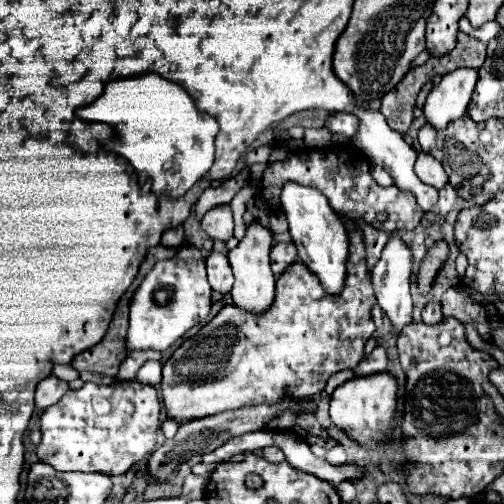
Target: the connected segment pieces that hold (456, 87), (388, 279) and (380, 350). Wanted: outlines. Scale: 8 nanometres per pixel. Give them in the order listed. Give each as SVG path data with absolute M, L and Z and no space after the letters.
M458 68L456 72L442 76L442 82L428 92L422 106L426 124L436 130L444 130L446 124L456 118L462 118L468 108L476 80L478 72L470 68Z
M390 236L386 242L380 260L372 268L372 284L374 294L384 310L384 314L392 320L394 332L400 332L406 324L412 322L412 296L410 296L410 274L412 274L412 250L400 236Z
M378 344L374 348L374 352L370 356L366 356L360 366L356 366L356 374L358 376L368 376L368 374L376 374L376 372L384 372L388 366L388 352L382 344Z

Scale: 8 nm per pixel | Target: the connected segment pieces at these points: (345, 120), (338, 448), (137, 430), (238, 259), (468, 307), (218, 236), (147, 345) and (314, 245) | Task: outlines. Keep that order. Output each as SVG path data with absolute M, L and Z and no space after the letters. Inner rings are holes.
M336 112L334 116L330 116L330 118L326 120L326 124L328 124L328 128L330 128L332 132L342 134L342 136L346 136L346 138L354 138L356 132L358 132L360 120L358 120L358 116L354 116L354 114Z
M341 444L335 445L326 453L326 460L334 465L340 466L347 460L346 452Z
M136 380L98 386L86 382L80 390L68 390L40 420L42 442L38 444L40 462L56 470L124 474L132 464L156 450L160 430L160 398L154 386Z
M254 220L246 228L246 236L240 240L240 244L228 252L228 260L236 278L232 288L232 300L236 306L252 314L266 312L274 300L276 276L270 270L270 258L268 258L270 248L272 248L272 232L264 224L260 224L260 220Z
M448 288L442 296L442 312L444 312L444 316L452 316L452 318L460 320L462 324L472 322L478 328L478 332L482 332L482 336L486 340L490 338L490 330L484 322L486 314L482 312L482 306L480 304L476 306L476 302L468 300L468 296L464 296L462 292L456 292L454 288Z
M230 204L210 208L208 214L204 214L204 218L202 218L200 224L202 224L202 228L208 232L208 236L214 238L214 240L222 240L222 242L224 242L224 240L232 238L234 220L232 220Z
M182 246L174 258L160 260L134 292L130 304L130 328L126 348L132 350L168 350L186 330L206 320L212 304L212 288L206 280L206 254L194 246Z
M296 182L284 184L280 192L280 206L288 218L290 236L298 248L298 258L306 264L324 284L328 294L338 294L344 286L346 258L348 258L348 234L342 218L330 208L326 196L316 188L300 186Z

